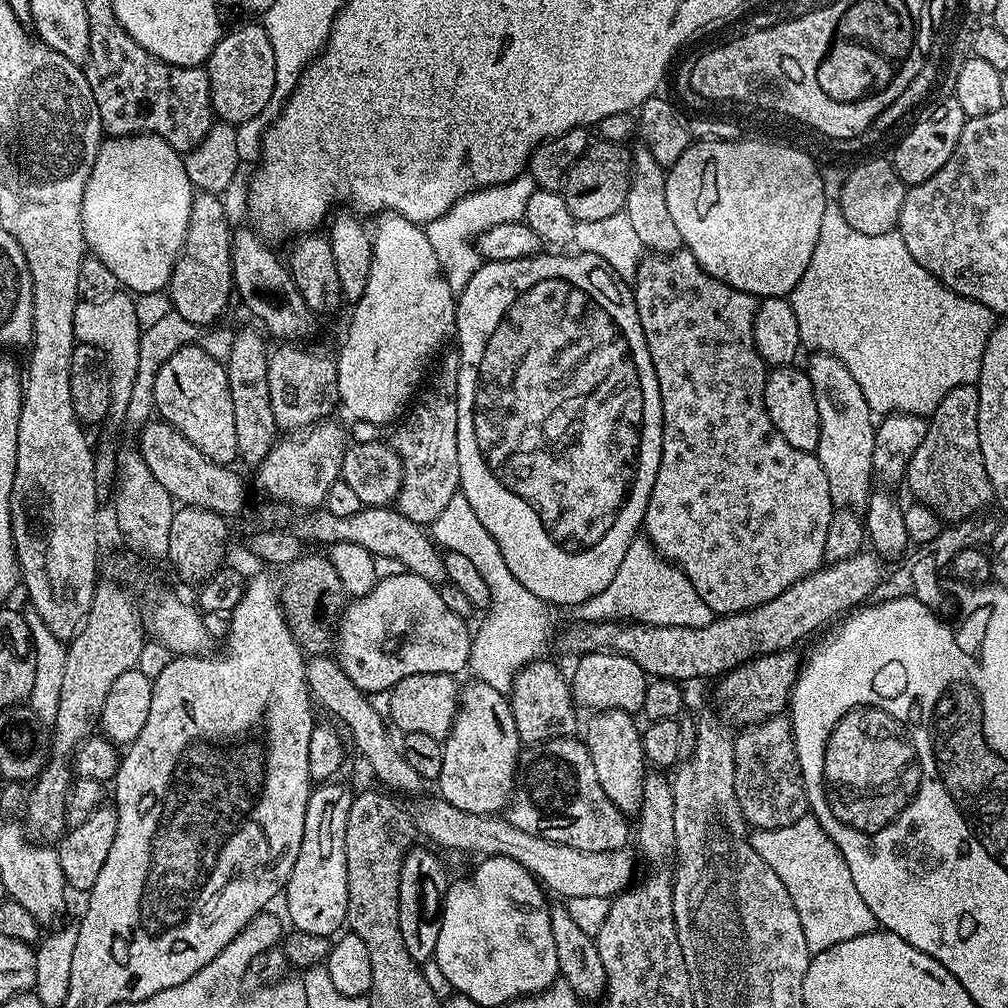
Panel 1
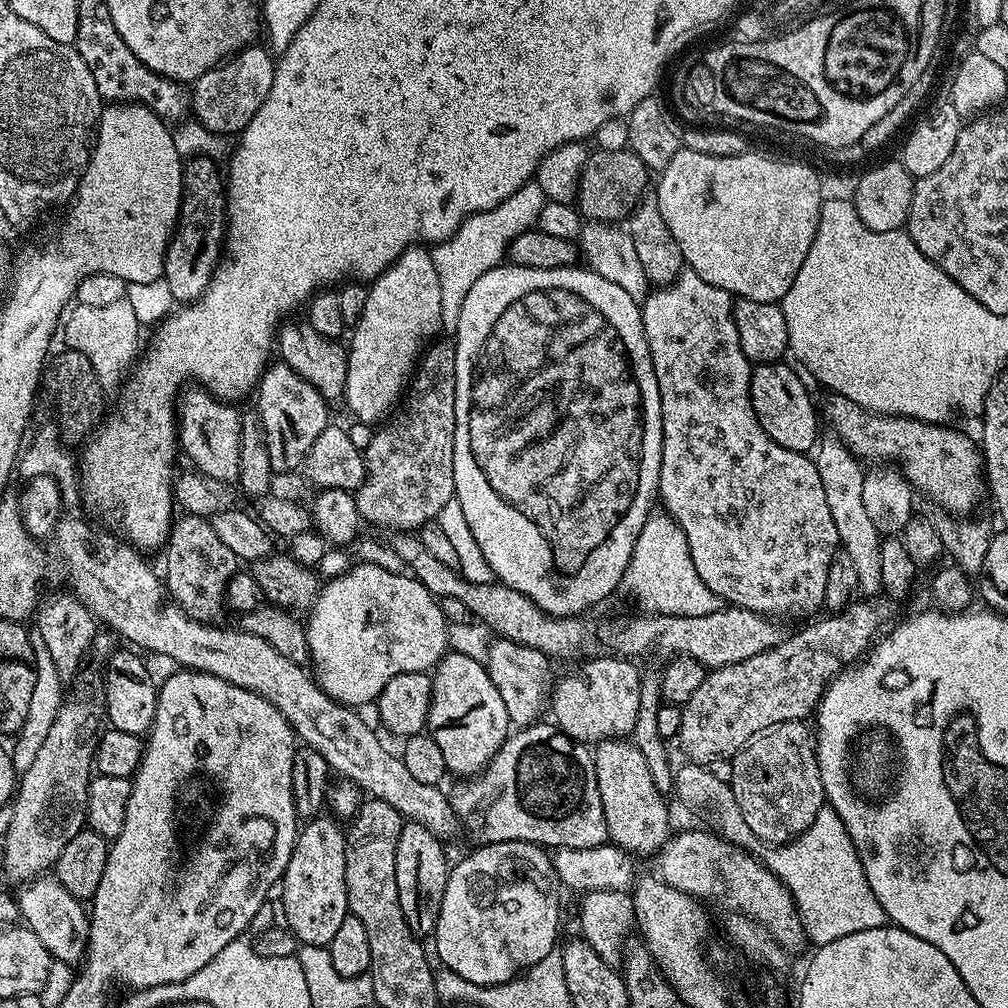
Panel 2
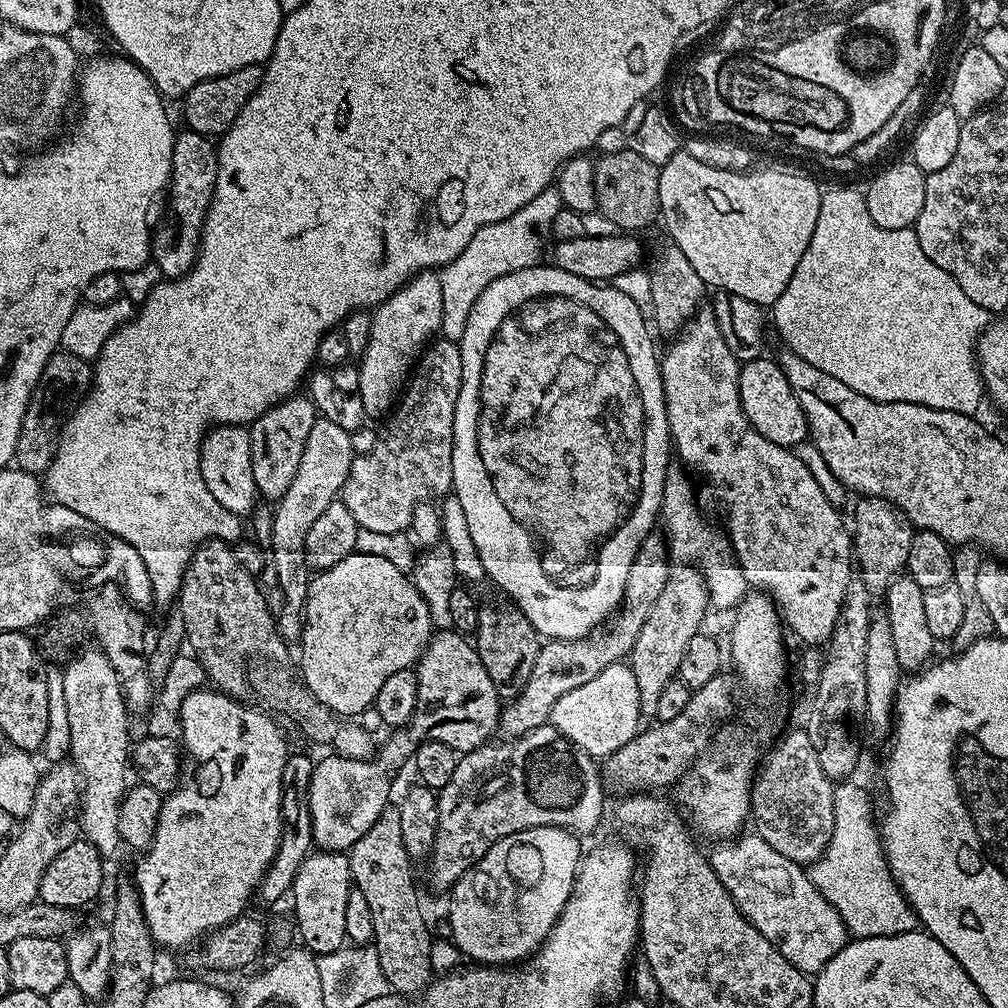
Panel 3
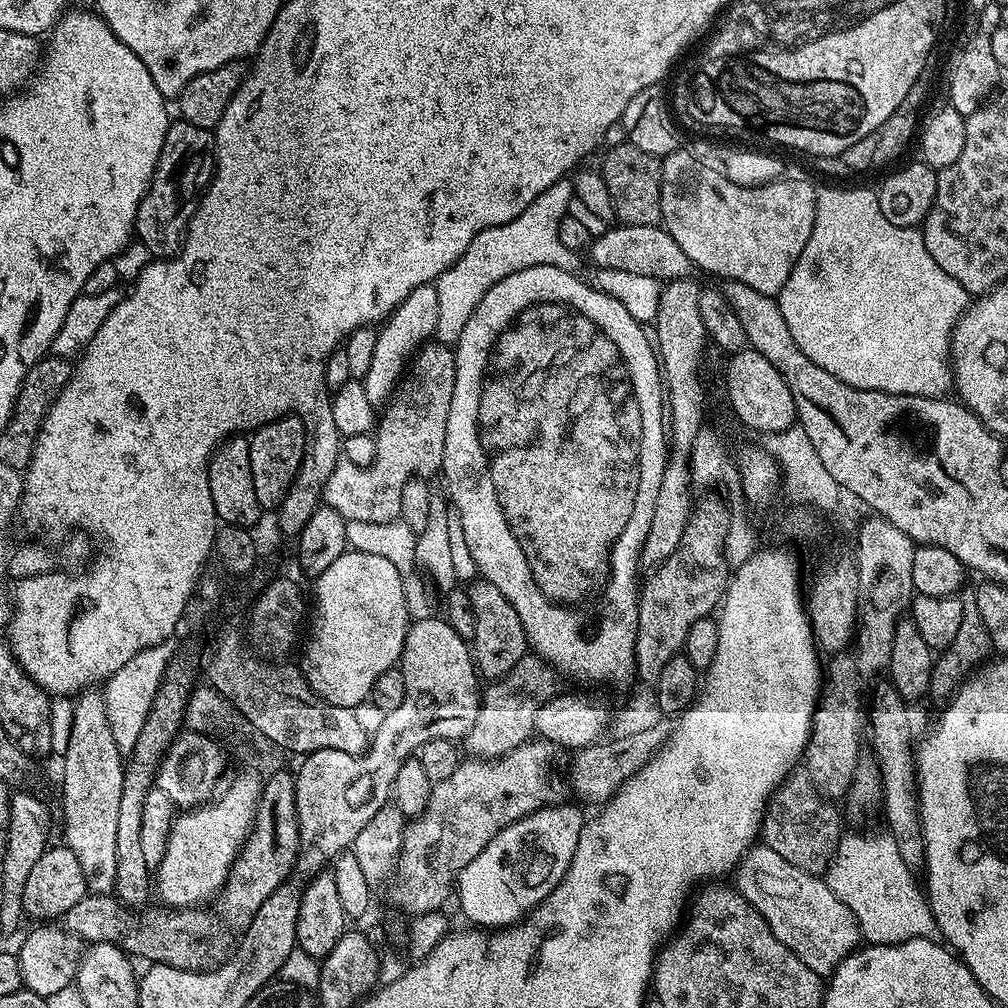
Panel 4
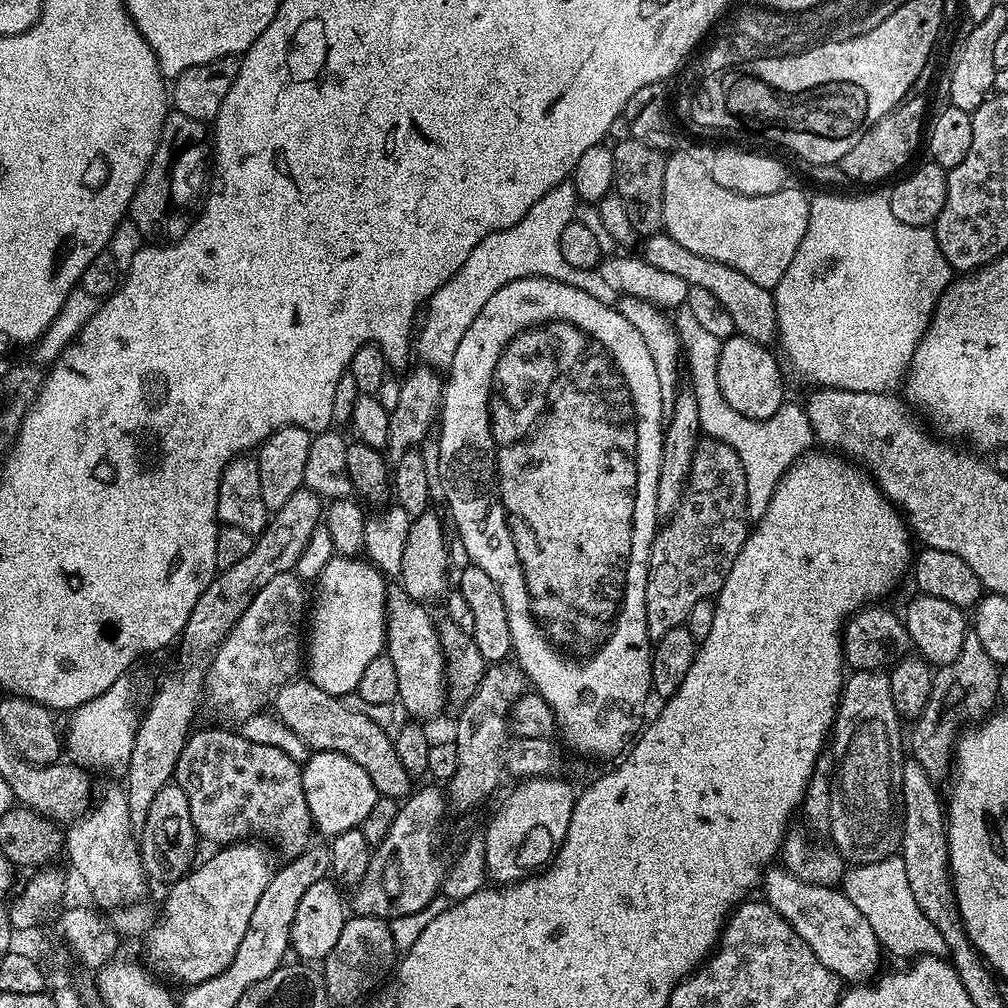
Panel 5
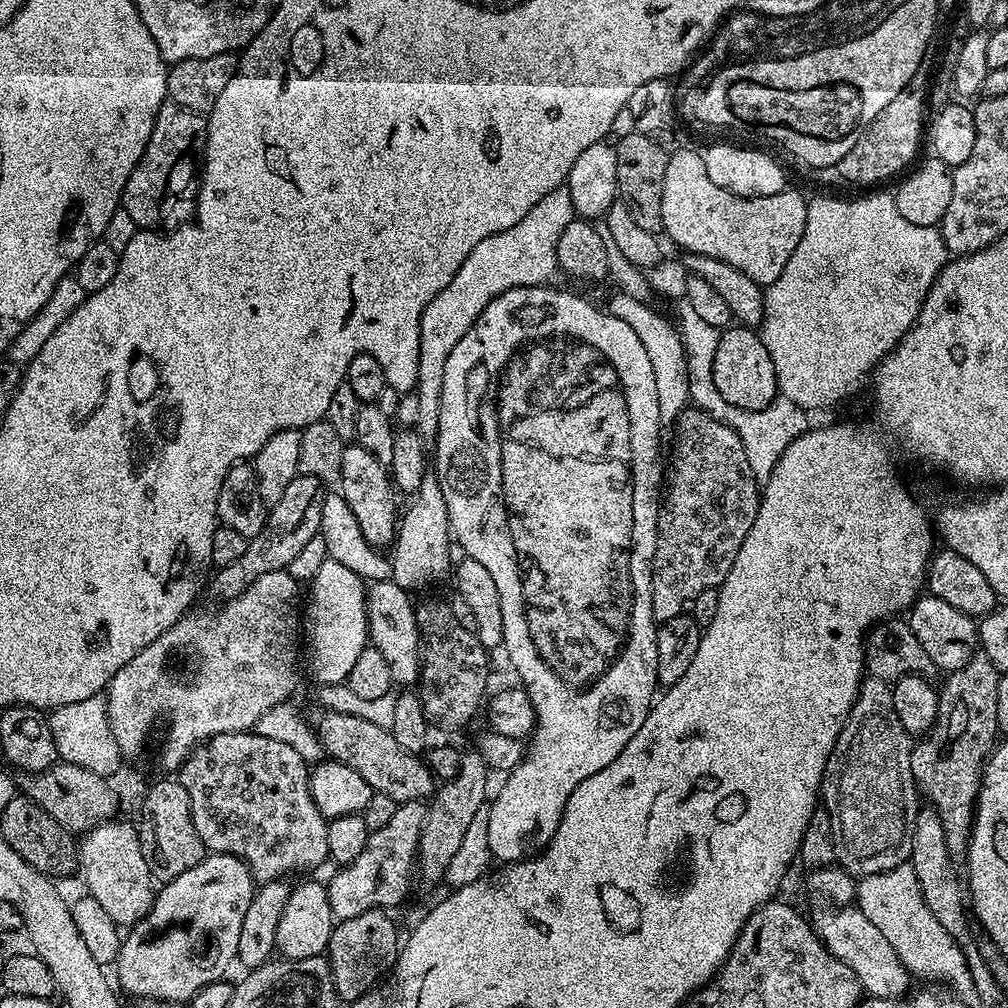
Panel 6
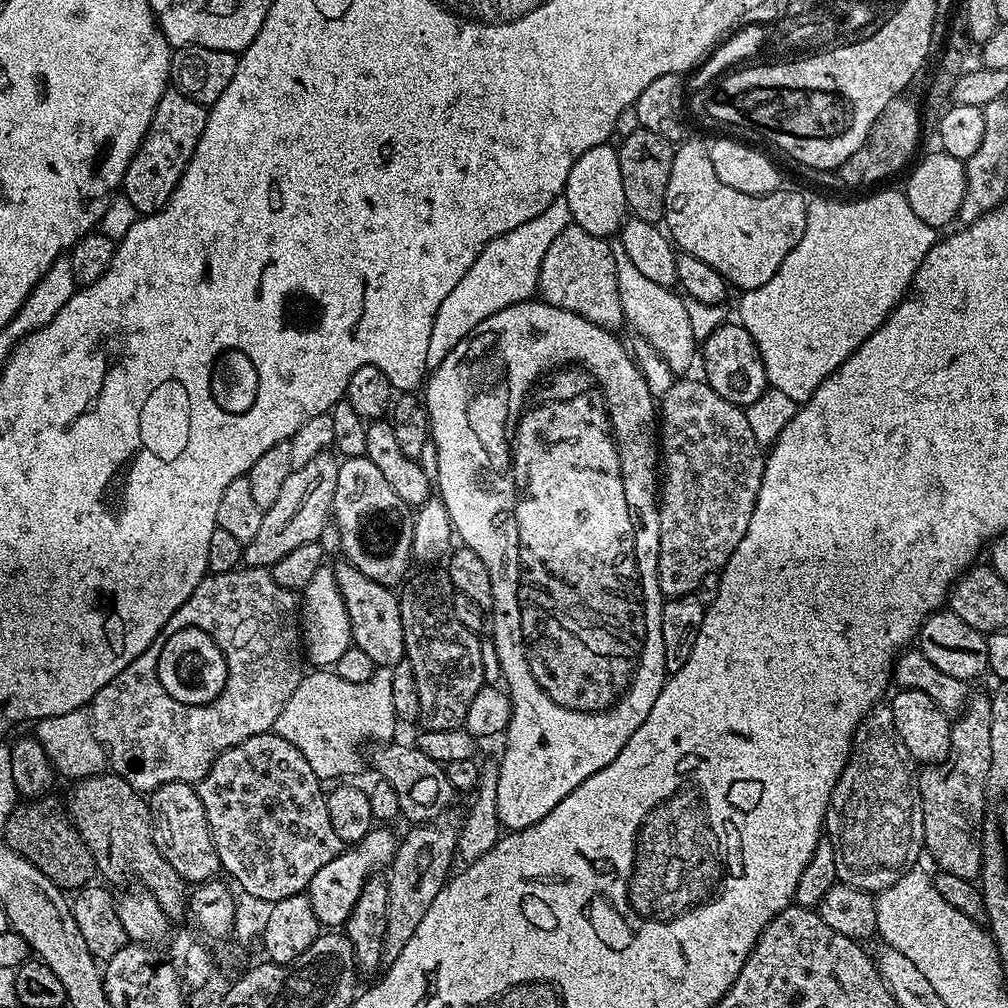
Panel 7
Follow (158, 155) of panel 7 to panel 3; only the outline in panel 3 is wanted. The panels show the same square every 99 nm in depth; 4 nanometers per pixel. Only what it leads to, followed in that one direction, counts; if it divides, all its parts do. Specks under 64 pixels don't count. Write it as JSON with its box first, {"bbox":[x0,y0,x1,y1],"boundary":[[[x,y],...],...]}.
{"bbox":[150,130,218,278],"boundary":[[[191,130],[177,135],[172,142],[172,178],[168,182],[166,197],[168,196],[168,217],[160,229],[153,231],[150,236],[150,256],[159,266],[161,273],[168,278],[179,278],[192,269],[192,263],[200,252],[200,231],[204,228],[204,219],[214,194],[214,186],[218,178],[218,148],[209,137]]]}

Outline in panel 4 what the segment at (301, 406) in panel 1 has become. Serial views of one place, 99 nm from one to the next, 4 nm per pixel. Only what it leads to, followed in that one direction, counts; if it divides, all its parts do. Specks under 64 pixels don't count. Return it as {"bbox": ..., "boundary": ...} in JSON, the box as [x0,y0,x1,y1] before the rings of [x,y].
{"bbox":[248,414,308,509],"boundary":[[[291,414],[261,423],[257,428],[260,429],[254,434],[251,433],[248,442],[250,474],[254,474],[254,494],[258,494],[261,509],[279,509],[296,482],[296,476],[304,461],[304,448],[308,444],[308,437],[299,416]]]}

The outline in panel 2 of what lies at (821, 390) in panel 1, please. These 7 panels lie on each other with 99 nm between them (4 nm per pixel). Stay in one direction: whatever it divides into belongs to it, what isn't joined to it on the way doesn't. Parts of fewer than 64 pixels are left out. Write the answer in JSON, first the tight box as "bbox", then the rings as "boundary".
{"bbox":[814,434,883,598],"boundary":[[[828,434],[819,441],[817,445],[814,459],[816,461],[816,469],[822,483],[822,490],[825,491],[826,502],[829,503],[831,518],[834,519],[834,526],[838,529],[841,549],[847,552],[853,559],[854,570],[857,571],[856,579],[857,589],[859,593],[866,598],[877,597],[883,591],[882,580],[882,560],[881,560],[881,542],[882,533],[874,526],[874,522],[866,513],[866,506],[863,505],[863,487],[865,469],[859,458],[852,453],[850,448],[839,440],[834,434]]]}

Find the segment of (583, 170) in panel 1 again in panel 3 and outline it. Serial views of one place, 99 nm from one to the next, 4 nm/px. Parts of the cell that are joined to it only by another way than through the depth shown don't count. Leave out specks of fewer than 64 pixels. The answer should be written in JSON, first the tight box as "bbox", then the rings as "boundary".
{"bbox":[594,151,660,233],"boundary":[[[630,151],[618,154],[606,154],[595,161],[594,190],[596,191],[596,207],[598,211],[610,221],[614,222],[617,230],[627,230],[629,233],[639,233],[639,228],[648,228],[657,223],[660,216],[660,199],[658,198],[658,182],[660,181],[660,168],[655,164],[646,162],[642,154]]]}

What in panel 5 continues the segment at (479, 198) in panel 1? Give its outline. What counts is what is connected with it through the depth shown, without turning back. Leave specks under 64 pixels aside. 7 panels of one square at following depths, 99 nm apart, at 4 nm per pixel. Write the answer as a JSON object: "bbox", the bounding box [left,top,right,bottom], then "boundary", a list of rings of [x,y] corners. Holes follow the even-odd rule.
{"bbox":[414,179,618,370],"boundary":[[[571,179],[563,180],[554,190],[542,194],[530,210],[526,210],[526,218],[522,222],[514,222],[506,230],[498,230],[474,250],[462,262],[462,266],[451,276],[443,286],[437,290],[426,302],[428,314],[424,318],[424,325],[419,325],[418,335],[414,340],[414,352],[420,355],[423,363],[438,370],[452,367],[454,354],[458,354],[458,342],[462,342],[466,330],[470,330],[474,318],[482,311],[482,306],[515,280],[530,278],[531,276],[545,276],[558,282],[566,282],[566,286],[574,286],[578,290],[586,290],[590,298],[598,298],[598,302],[615,305],[618,300],[613,287],[609,287],[596,268],[579,268],[570,266],[566,258],[562,258],[562,230],[572,221],[575,214],[578,197]],[[420,332],[420,337],[419,336]],[[417,339],[417,340],[416,340]]]}

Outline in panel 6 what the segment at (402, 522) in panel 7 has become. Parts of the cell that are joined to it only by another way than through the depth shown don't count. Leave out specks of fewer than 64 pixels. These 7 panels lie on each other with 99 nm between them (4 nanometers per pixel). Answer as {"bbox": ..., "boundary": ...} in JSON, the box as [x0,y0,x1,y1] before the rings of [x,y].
{"bbox":[338,442,398,550],"boundary":[[[355,442],[349,443],[342,454],[338,491],[358,518],[358,525],[365,535],[366,542],[377,550],[387,549],[395,541],[398,527],[397,493],[394,491],[389,469],[380,464],[378,458],[370,454],[370,450],[361,448]]]}

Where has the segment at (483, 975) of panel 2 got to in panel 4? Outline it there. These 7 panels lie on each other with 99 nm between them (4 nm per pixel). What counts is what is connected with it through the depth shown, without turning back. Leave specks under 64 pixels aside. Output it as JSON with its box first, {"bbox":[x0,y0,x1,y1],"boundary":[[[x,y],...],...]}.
{"bbox":[458,804,586,930],"boundary":[[[549,804],[506,826],[460,871],[458,896],[460,892],[460,908],[469,925],[480,930],[513,927],[560,885],[586,823],[586,816],[571,804]]]}

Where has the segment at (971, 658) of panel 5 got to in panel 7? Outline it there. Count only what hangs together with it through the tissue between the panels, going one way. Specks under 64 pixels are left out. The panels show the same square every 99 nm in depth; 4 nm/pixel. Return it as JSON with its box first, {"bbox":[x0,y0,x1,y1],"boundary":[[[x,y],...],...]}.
{"bbox":[918,695,992,881],"boundary":[[[973,695],[966,707],[951,721],[950,750],[948,757],[938,764],[921,767],[918,772],[922,822],[924,823],[924,848],[932,860],[948,876],[956,880],[975,881],[984,865],[984,800],[988,796],[990,774],[990,714],[992,702],[987,695]]]}

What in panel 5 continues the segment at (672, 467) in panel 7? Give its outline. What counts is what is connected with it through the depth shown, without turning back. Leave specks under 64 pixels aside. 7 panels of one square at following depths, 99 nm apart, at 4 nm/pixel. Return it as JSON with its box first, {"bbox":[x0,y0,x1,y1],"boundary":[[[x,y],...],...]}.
{"bbox":[646,443,750,642],"boundary":[[[701,443],[694,454],[694,462],[688,475],[688,487],[684,490],[684,499],[680,502],[678,514],[671,517],[667,524],[666,528],[661,527],[657,531],[656,539],[652,541],[652,553],[648,555],[646,622],[648,639],[653,642],[660,640],[666,630],[681,627],[698,602],[715,597],[722,590],[730,574],[730,566],[734,566],[734,558],[738,558],[746,542],[750,531],[746,474],[734,449],[721,443]]]}

